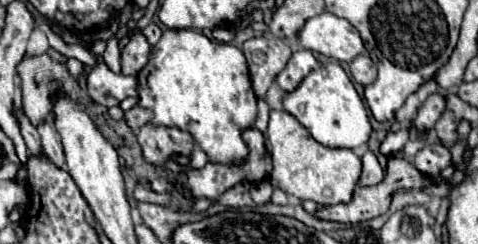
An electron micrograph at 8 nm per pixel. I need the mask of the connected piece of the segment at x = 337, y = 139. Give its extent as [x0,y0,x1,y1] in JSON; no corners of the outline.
[283,62,371,148]

